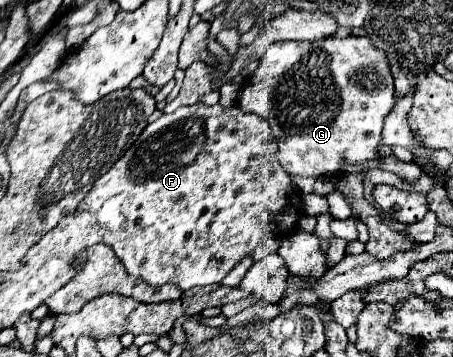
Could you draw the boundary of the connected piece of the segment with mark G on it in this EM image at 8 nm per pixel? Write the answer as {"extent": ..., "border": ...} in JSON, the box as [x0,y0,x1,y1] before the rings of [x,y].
{"extent":[235,36,394,178],"border":[[[332,36],[314,42],[274,42],[260,58],[258,70],[248,86],[244,86],[235,105],[244,112],[262,116],[272,134],[284,134],[284,162],[280,162],[280,166],[288,174],[324,178],[326,174],[342,170],[342,160],[358,166],[364,160],[380,158],[376,146],[380,144],[384,118],[394,108],[394,80],[386,54],[376,50],[364,36]]]}

